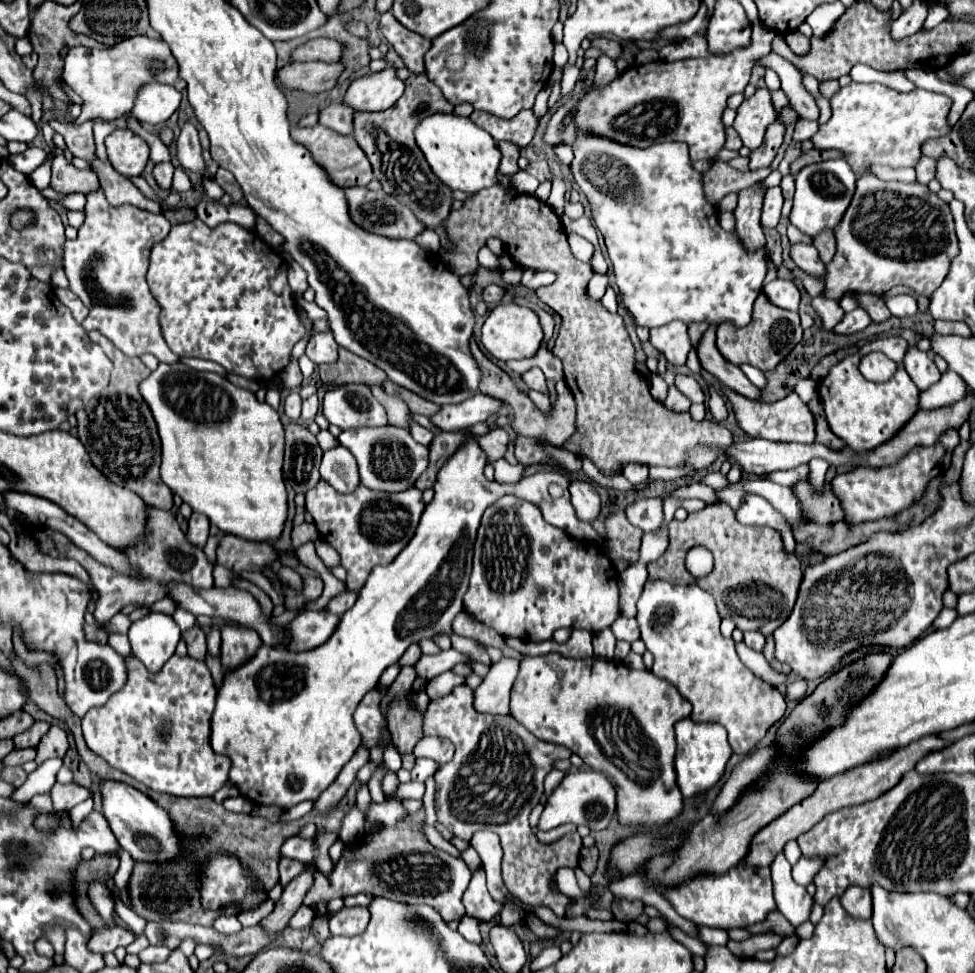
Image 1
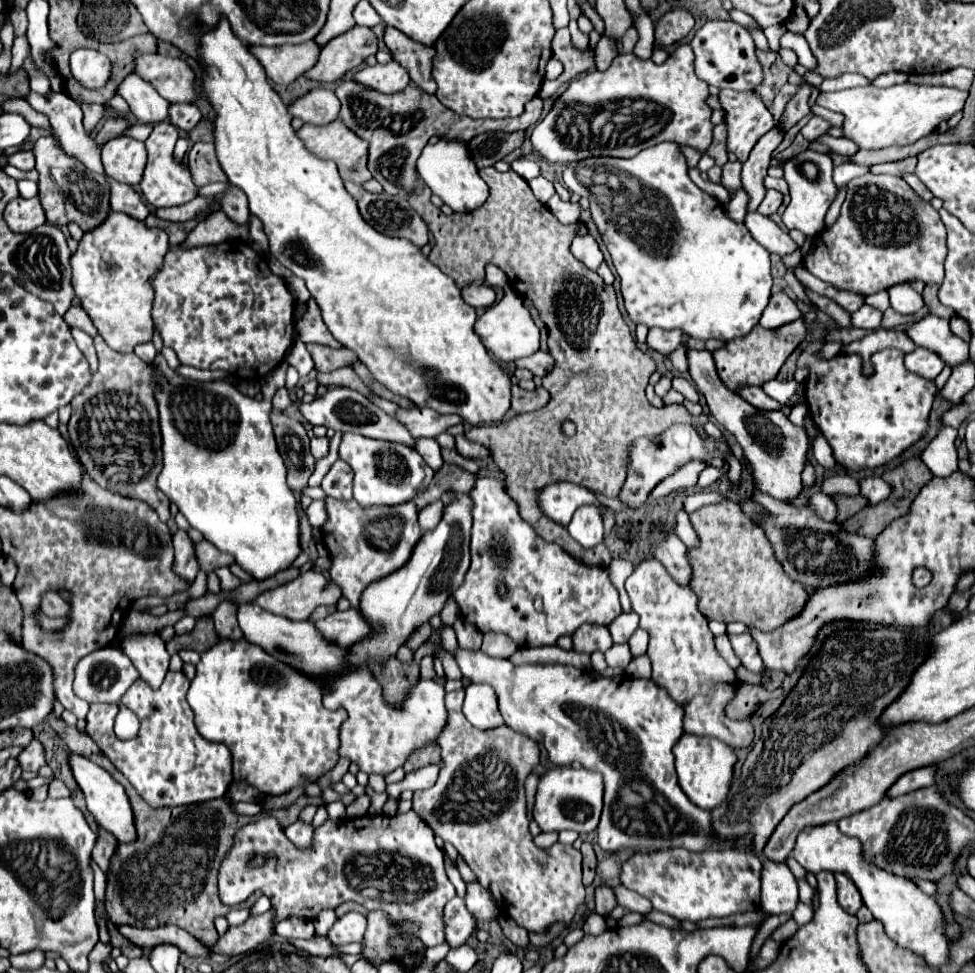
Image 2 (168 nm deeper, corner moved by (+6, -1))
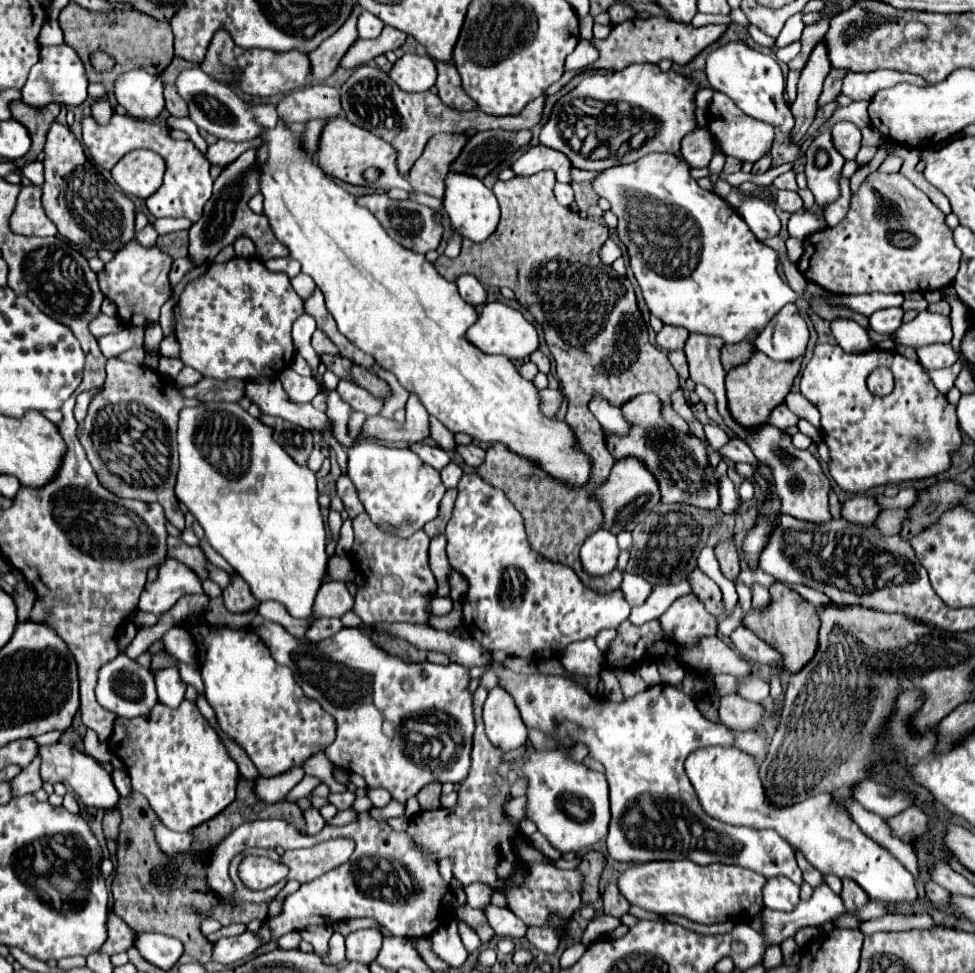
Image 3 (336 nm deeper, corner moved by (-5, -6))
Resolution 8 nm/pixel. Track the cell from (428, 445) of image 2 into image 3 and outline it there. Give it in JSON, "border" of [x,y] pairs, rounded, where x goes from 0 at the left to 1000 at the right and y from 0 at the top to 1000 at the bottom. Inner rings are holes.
{"border":[[[458,477],[454,483],[452,483],[452,493],[454,493],[454,497],[456,497],[456,502],[461,504],[461,502],[467,502],[469,497],[471,497],[471,491],[473,491],[473,481],[469,479],[469,477]]]}

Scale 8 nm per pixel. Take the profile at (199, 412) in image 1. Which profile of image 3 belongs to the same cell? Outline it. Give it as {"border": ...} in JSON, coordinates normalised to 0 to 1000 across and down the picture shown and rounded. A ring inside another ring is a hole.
{"border":[[[210,413],[204,419],[186,421],[182,454],[186,479],[182,485],[179,508],[208,541],[210,555],[255,600],[264,619],[288,619],[301,635],[319,639],[321,619],[335,594],[337,578],[323,487],[315,479],[303,477],[280,452],[280,442],[255,428],[243,413]]]}

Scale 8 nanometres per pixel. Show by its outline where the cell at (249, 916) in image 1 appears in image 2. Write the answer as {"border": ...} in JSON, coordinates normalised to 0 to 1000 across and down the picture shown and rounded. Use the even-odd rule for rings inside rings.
{"border":[[[254,932],[240,934],[240,936],[236,936],[236,938],[232,940],[232,945],[234,945],[236,951],[246,951],[246,949],[250,949],[254,942],[256,942],[256,934],[254,934]]]}

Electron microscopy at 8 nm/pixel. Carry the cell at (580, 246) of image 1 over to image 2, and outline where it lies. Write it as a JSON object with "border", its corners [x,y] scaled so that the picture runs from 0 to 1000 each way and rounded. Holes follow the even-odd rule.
{"border":[[[607,242],[591,244],[591,246],[587,248],[585,258],[587,258],[587,262],[589,262],[593,268],[597,268],[605,279],[613,279],[615,270],[619,268],[617,258],[615,258],[615,254],[613,254],[613,250],[611,250],[611,246],[609,246]]]}

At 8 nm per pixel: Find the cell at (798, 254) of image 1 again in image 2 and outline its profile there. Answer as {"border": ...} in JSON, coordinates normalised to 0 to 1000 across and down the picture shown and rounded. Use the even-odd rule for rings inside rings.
{"border":[[[767,219],[763,231],[771,239],[771,244],[779,248],[779,252],[784,252],[788,258],[794,258],[798,262],[812,262],[818,256],[808,239],[804,239],[790,223],[784,223],[779,219]]]}

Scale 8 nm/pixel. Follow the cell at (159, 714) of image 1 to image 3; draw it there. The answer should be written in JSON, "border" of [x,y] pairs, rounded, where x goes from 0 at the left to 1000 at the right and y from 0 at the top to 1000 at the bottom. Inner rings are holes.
{"border":[[[188,719],[179,730],[163,721],[159,730],[145,738],[120,738],[112,767],[128,785],[136,812],[151,820],[161,841],[177,855],[196,855],[241,822],[243,785],[235,779],[223,752],[194,719]]]}

